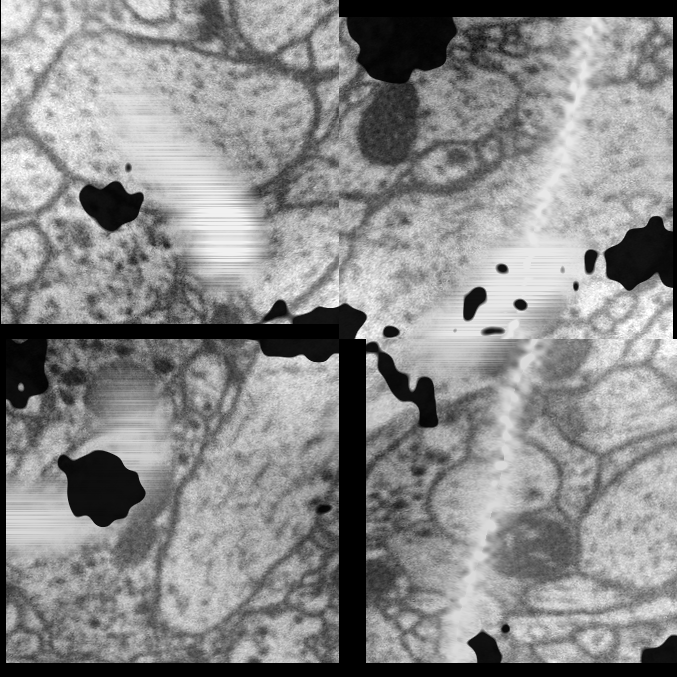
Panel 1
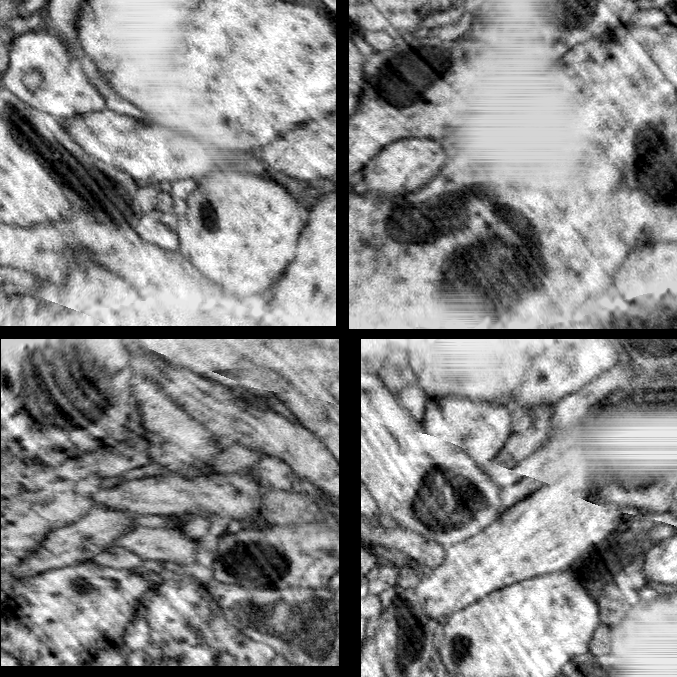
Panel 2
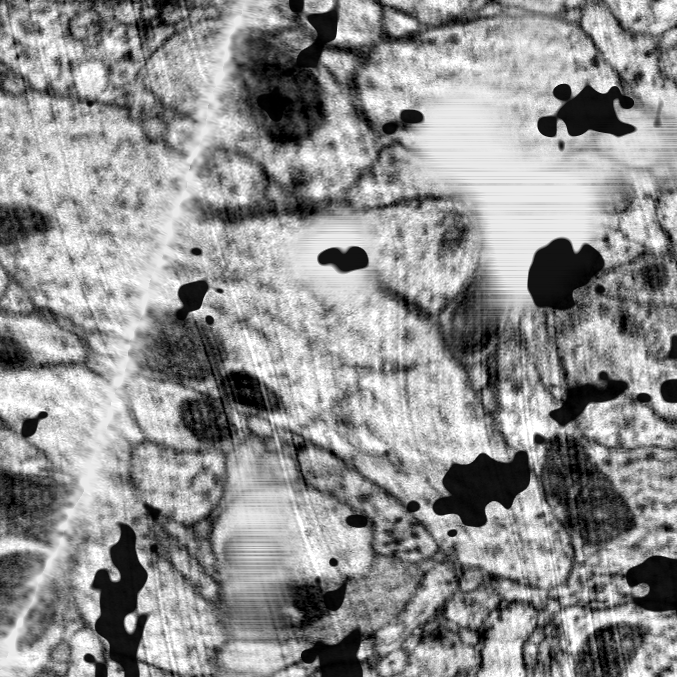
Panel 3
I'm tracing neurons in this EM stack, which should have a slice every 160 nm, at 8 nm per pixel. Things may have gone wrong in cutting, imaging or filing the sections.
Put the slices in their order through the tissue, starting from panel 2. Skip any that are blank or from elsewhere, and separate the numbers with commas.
2, 3, 1

